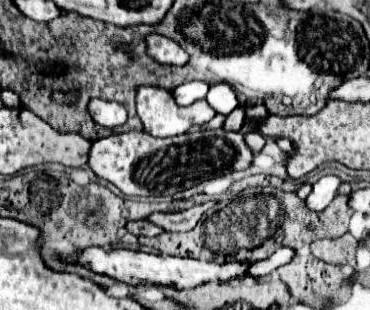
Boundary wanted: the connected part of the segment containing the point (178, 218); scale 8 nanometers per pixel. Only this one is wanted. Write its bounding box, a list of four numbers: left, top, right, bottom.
[149,203,215,231]

